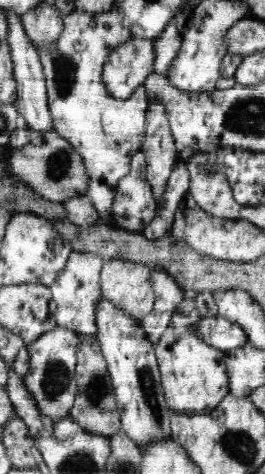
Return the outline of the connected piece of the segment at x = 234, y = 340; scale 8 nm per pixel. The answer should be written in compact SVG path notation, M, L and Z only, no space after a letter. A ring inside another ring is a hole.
M220 315L202 317L200 337L206 344L223 352L241 349L249 345L248 334L242 330L242 326L224 319Z

